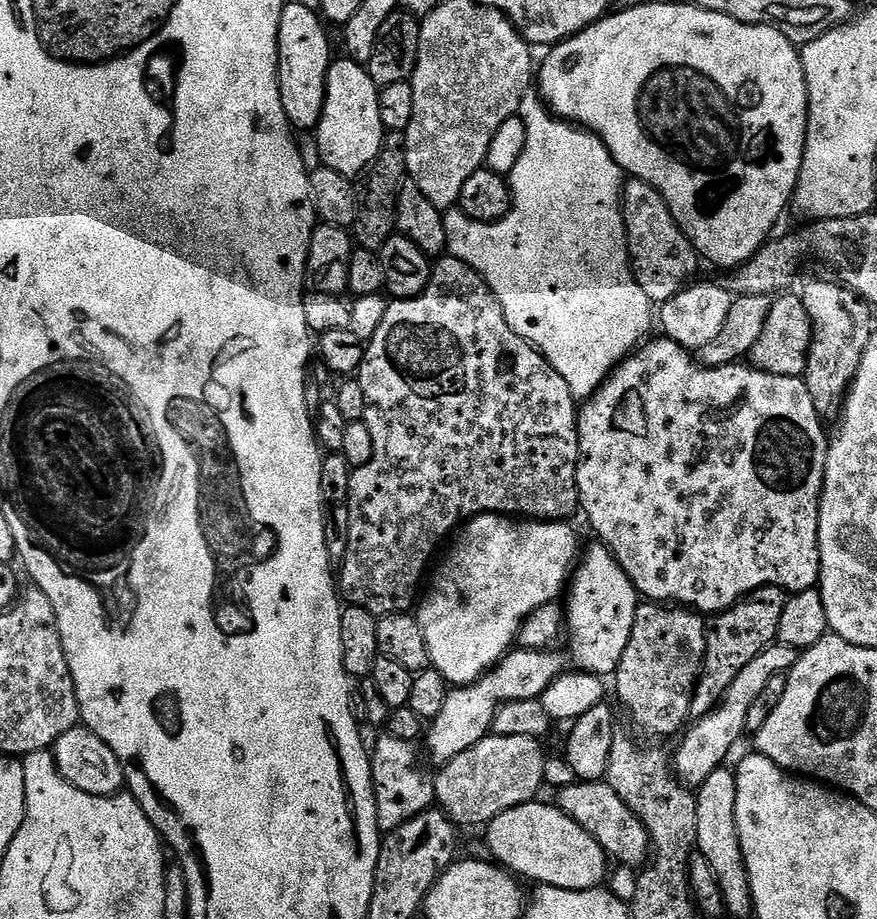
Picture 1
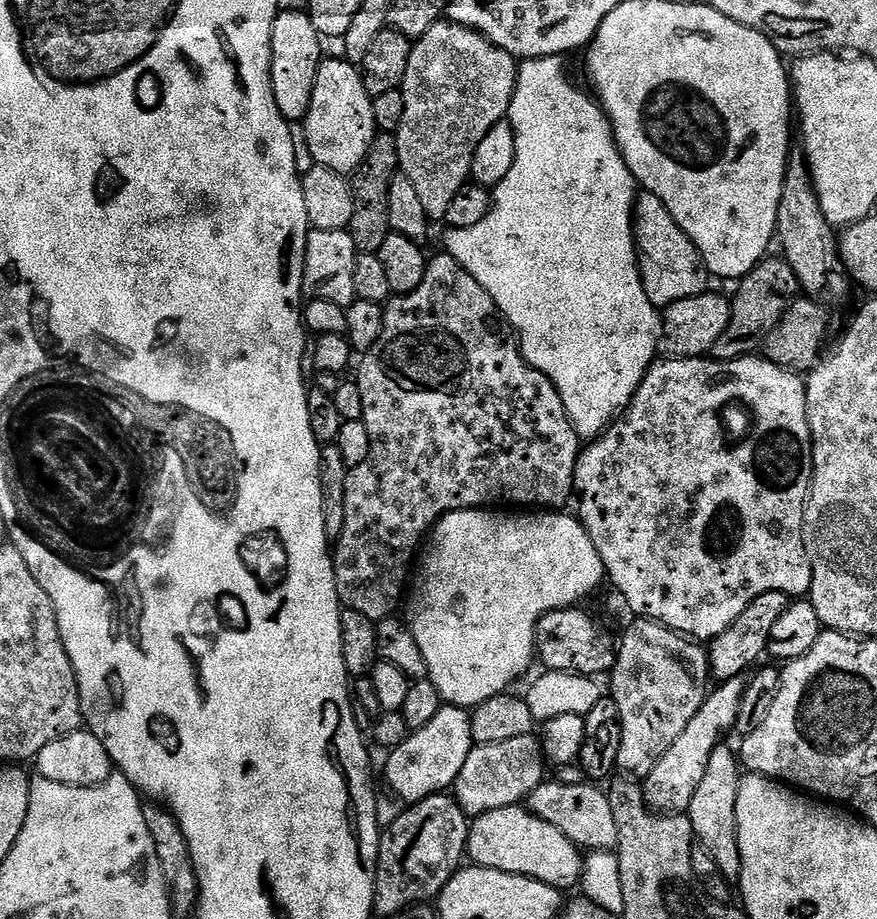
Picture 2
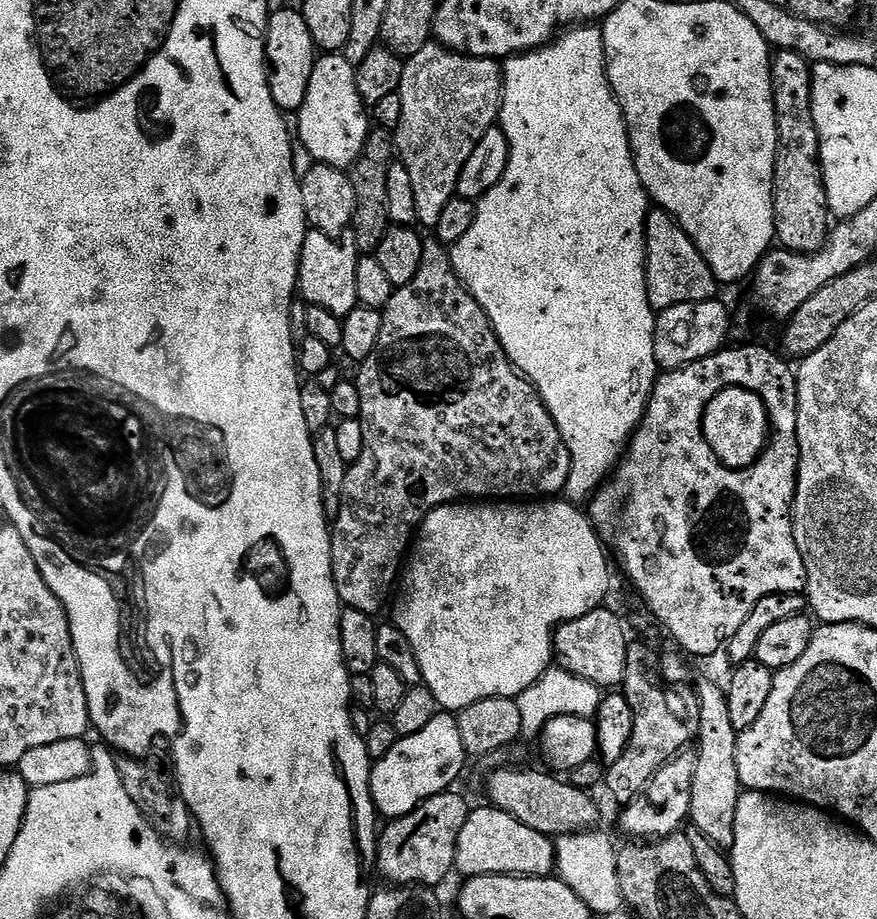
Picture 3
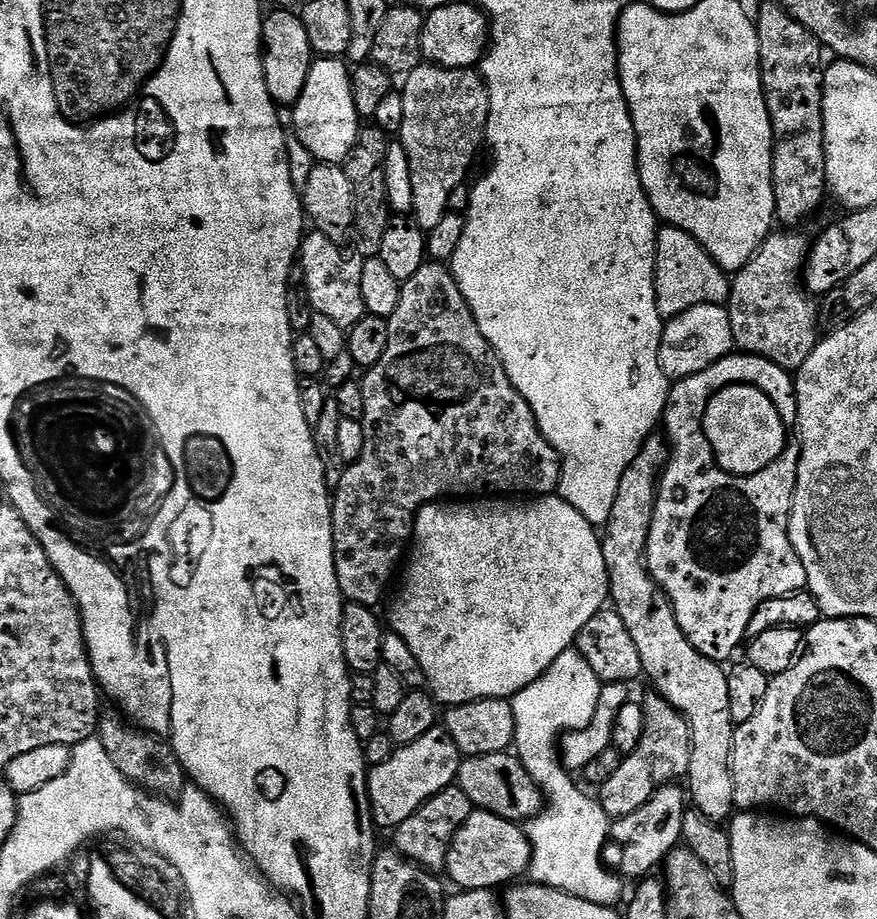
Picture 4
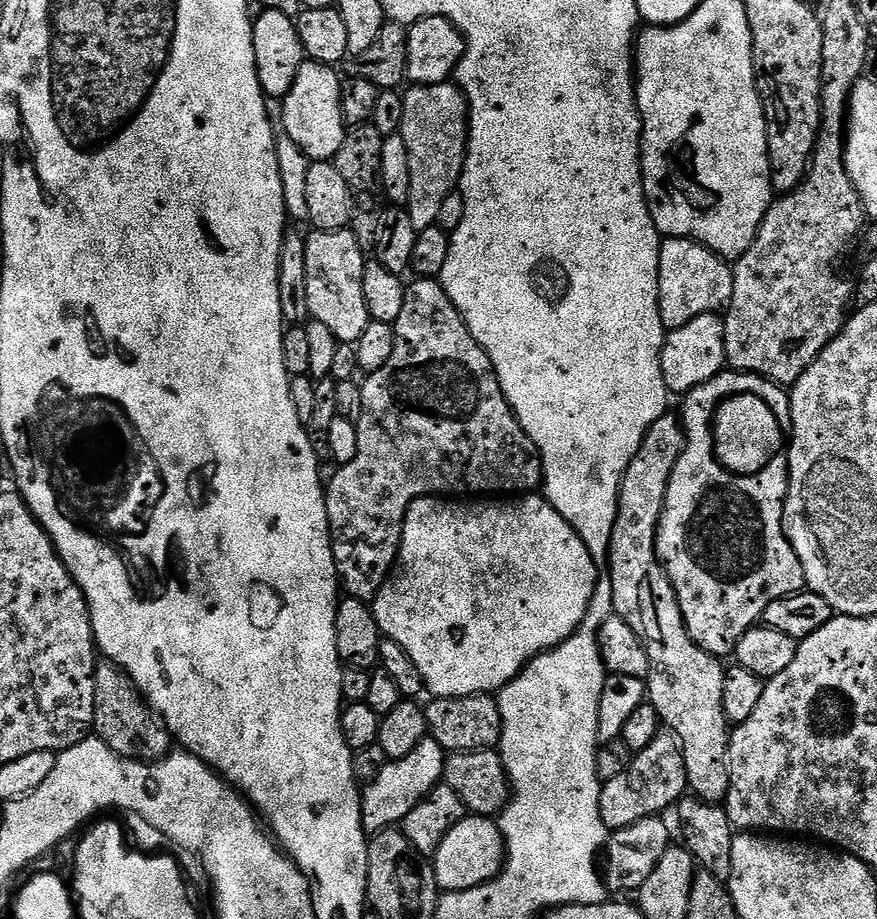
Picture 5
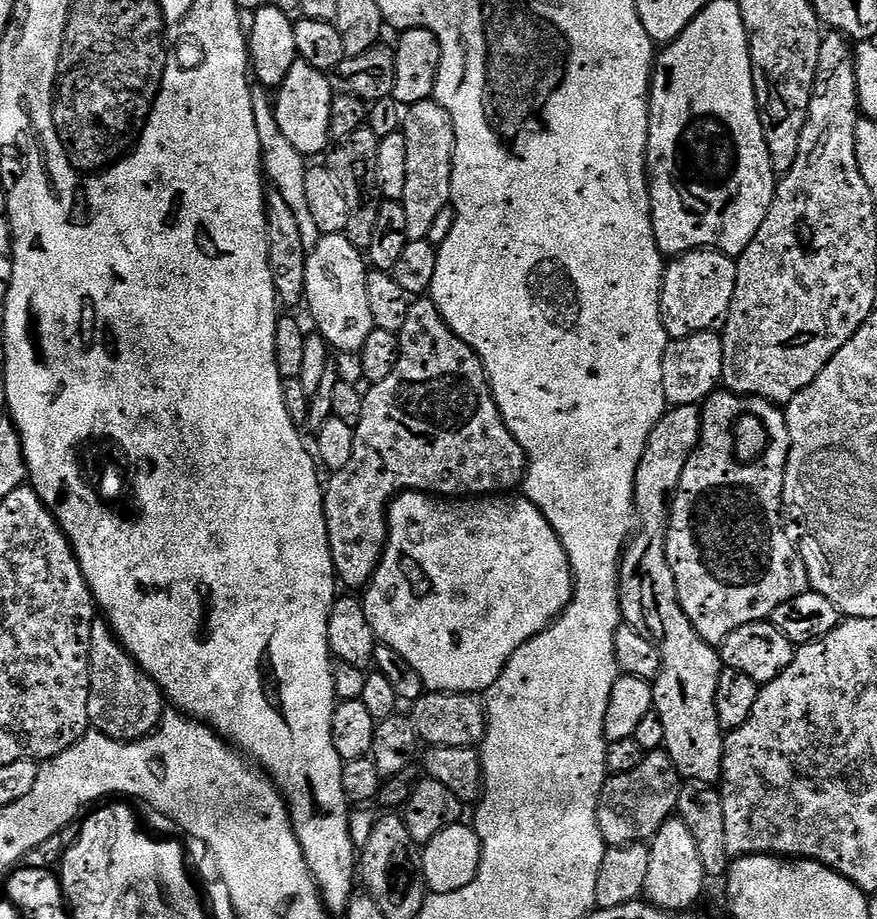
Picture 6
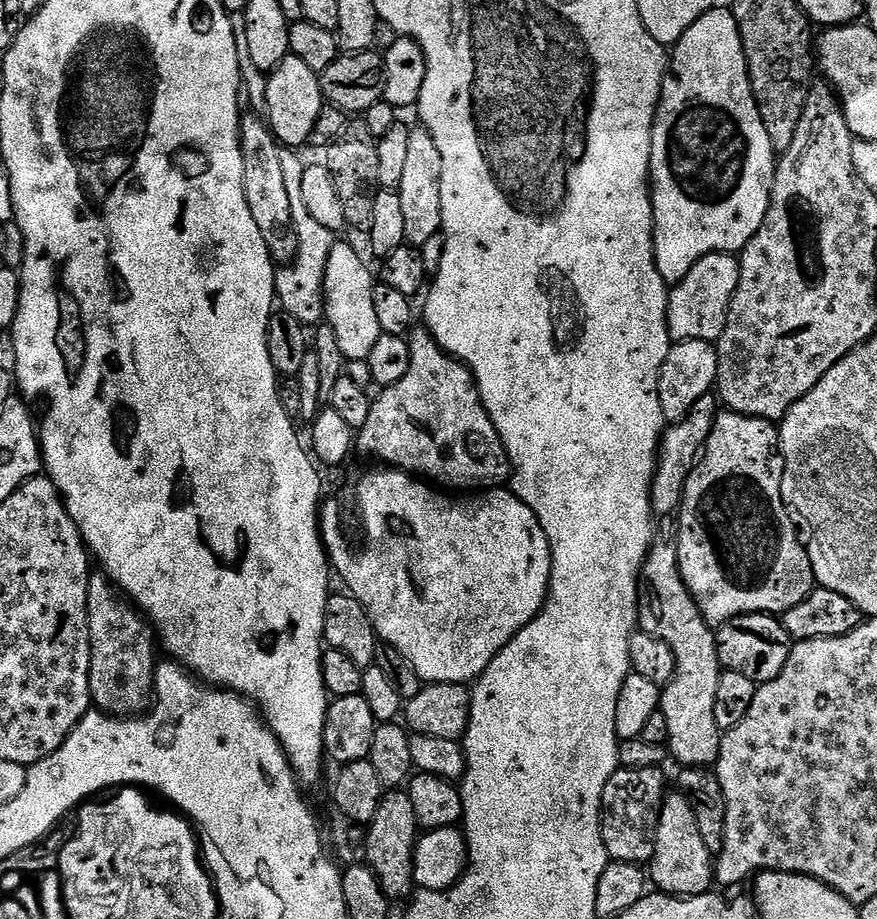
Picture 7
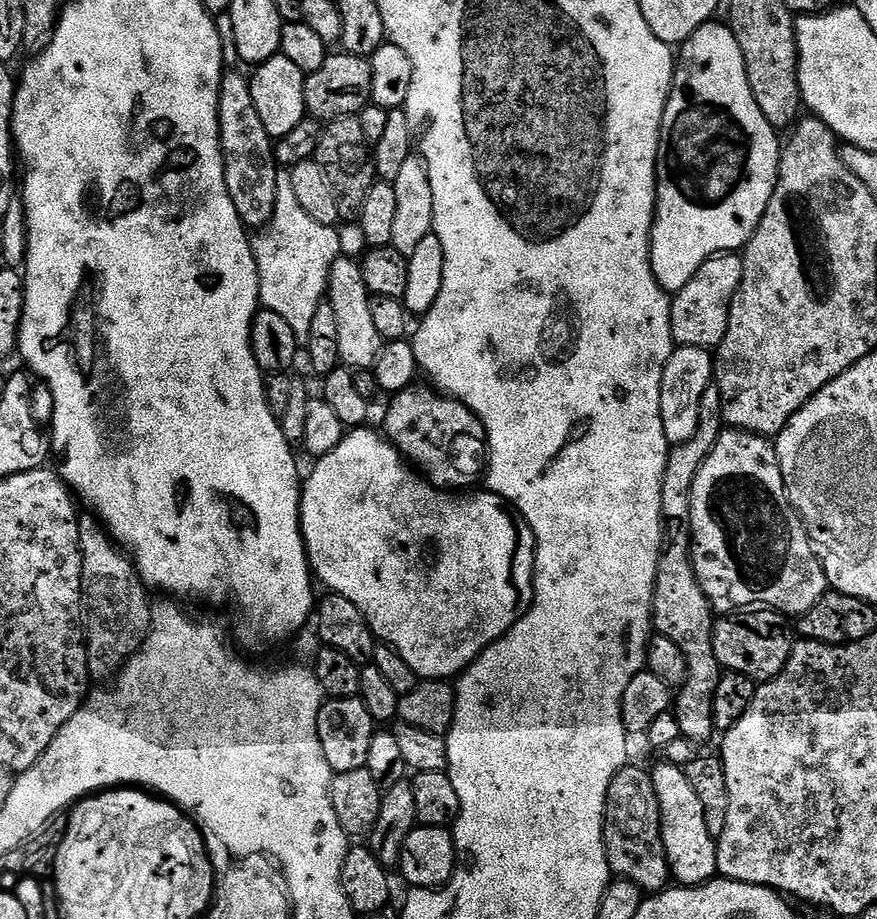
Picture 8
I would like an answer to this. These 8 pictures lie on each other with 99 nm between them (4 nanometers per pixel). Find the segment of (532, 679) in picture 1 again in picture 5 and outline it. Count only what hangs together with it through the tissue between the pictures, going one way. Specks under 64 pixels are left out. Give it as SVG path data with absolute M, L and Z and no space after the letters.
M434 739L423 740L406 754L406 758L389 760L386 766L382 766L382 774L378 778L367 781L363 785L360 805L362 806L362 822L364 830L369 834L375 834L383 828L397 827L434 790L437 784L444 778L444 761L446 753L442 746Z

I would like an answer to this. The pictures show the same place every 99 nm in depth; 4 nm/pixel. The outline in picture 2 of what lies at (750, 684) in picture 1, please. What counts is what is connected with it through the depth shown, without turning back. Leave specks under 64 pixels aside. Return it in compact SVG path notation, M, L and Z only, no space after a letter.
M735 676L729 680L717 683L715 687L705 696L698 714L690 718L686 730L658 758L658 766L650 770L648 776L643 777L642 787L644 797L648 807L654 812L661 814L684 814L687 813L690 802L694 802L694 794L698 791L698 786L706 774L706 765L710 762L710 754L721 747L724 735L735 729L736 719L738 718L738 706L742 702L742 694L748 685L744 676Z

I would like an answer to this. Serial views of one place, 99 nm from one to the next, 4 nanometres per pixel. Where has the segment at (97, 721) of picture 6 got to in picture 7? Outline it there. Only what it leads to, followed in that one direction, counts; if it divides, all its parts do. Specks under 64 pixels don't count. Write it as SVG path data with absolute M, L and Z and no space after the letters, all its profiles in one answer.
M96 570L89 575L86 602L90 630L90 694L93 705L109 716L121 718L135 718L147 713L154 700L158 663L153 629L103 571Z

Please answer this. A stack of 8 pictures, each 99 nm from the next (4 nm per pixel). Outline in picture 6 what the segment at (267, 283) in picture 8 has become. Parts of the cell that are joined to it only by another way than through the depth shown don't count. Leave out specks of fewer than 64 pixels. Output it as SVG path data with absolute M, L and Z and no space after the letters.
M251 83L251 106L254 109L255 129L258 132L261 160L264 164L264 172L267 181L271 184L273 191L284 198L297 219L298 230L301 231L303 245L311 250L320 240L322 233L315 225L315 219L310 215L310 206L306 201L306 176L308 167L305 157L294 149L287 141L286 136L278 127L275 107L271 100L269 91L257 83Z

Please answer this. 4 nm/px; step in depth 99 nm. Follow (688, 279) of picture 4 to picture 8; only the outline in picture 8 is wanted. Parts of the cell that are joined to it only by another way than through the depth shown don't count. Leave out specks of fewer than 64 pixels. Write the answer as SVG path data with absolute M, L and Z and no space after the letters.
M725 254L712 256L682 286L682 290L671 297L672 301L672 338L682 348L707 348L715 350L720 347L722 338L726 338L728 315L734 294L742 282L744 261L739 255Z

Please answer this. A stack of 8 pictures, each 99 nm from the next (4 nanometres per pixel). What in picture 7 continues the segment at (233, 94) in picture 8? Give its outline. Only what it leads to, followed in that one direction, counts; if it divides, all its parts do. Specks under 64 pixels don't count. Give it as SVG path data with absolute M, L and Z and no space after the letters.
M244 114L240 118L240 149L242 182L246 206L250 206L250 218L254 218L266 242L266 250L270 250L272 263L277 266L291 264L298 254L298 234L295 233L294 220L291 218L289 193L286 191L279 158L282 145L259 115Z

